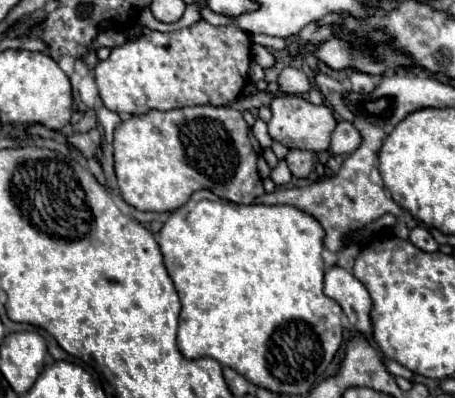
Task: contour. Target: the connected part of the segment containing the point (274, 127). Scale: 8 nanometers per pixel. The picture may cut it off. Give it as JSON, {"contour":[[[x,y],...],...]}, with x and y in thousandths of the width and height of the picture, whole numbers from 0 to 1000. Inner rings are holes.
{"contour":[[[615,239],[602,244],[598,299],[589,304],[589,334],[602,354],[629,364],[633,374],[673,374],[673,379],[716,379],[725,364],[725,339],[738,319],[738,299],[716,264],[686,264],[681,254],[655,239]]]}

